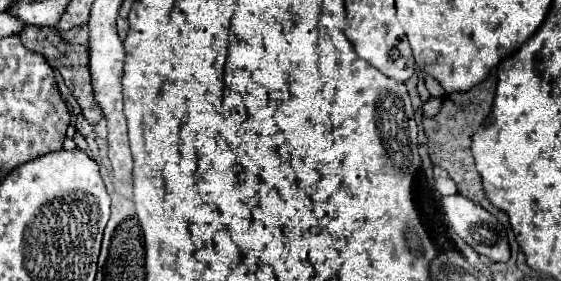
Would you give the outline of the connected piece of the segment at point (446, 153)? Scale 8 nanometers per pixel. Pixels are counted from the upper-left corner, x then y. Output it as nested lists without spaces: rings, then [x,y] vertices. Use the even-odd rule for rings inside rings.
[[[492,72],[482,84],[478,84],[470,92],[454,92],[454,94],[448,94],[444,98],[442,108],[440,108],[440,114],[436,118],[424,118],[424,132],[428,136],[432,164],[444,168],[454,178],[454,182],[458,186],[458,192],[462,196],[474,200],[476,204],[480,204],[482,208],[486,208],[490,214],[494,214],[500,224],[508,226],[508,216],[502,210],[494,208],[494,204],[486,198],[484,188],[482,188],[482,178],[480,178],[480,174],[478,174],[478,170],[474,166],[474,158],[470,154],[472,134],[478,130],[478,126],[486,120],[486,116],[492,110],[490,106],[492,106],[494,90],[496,90],[496,74]]]

